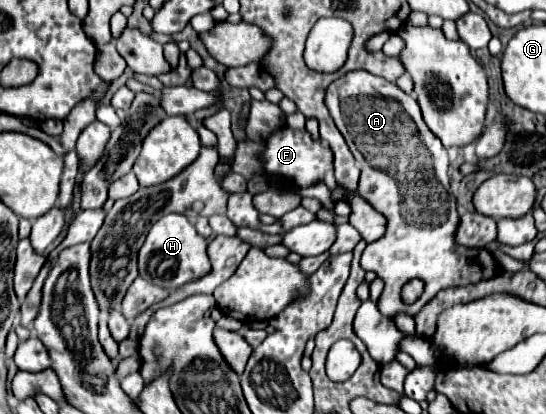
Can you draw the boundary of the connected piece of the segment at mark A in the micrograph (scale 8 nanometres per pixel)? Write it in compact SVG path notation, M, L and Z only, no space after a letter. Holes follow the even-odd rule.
M351 71L351 81L343 83L337 93L327 93L325 103L359 163L359 195L387 219L385 235L369 243L361 255L361 267L373 271L385 283L377 303L379 311L391 319L397 313L413 317L441 289L495 277L499 267L491 251L459 247L459 243L455 243L459 213L455 197L449 193L447 149L421 119L417 101L381 77L367 71ZM371 169L379 169L393 179L371 179ZM477 251L485 251L485 259L489 259L485 261L487 265ZM415 277L425 281L425 291L417 303L403 305L399 297L401 287Z

